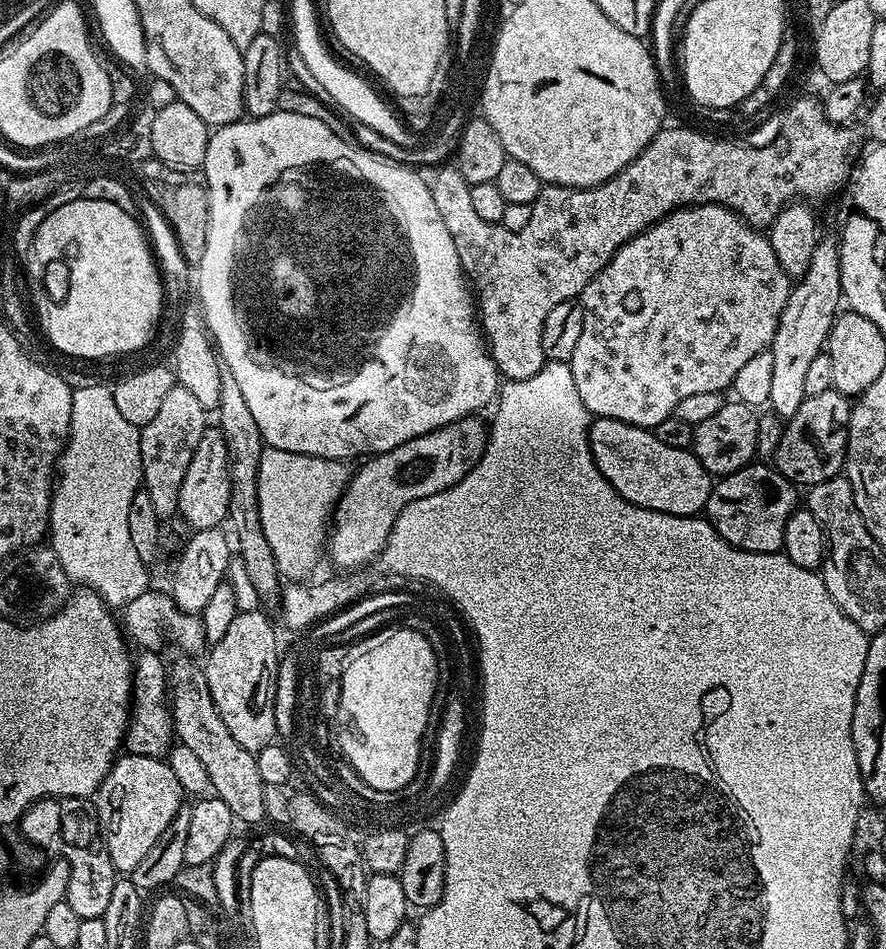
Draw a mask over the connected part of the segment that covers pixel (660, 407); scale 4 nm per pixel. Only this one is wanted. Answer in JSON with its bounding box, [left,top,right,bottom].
[570,204,790,430]

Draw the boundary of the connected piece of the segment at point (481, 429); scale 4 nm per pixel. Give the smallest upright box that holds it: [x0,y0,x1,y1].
[330,415,489,570]

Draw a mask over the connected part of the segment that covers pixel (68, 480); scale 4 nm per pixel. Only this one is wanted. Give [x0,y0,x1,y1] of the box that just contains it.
[49,384,151,608]

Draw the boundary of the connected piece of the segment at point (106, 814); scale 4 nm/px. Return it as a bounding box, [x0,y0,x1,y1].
[94,754,186,874]

